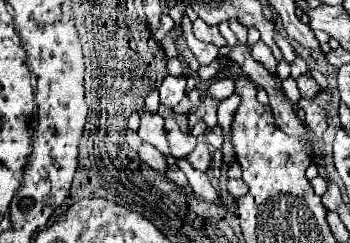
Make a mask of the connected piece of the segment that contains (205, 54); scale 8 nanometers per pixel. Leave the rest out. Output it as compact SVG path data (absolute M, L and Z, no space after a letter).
M184 16L183 18L182 30L184 32L187 46L200 65L212 63L212 61L216 59L216 55L218 55L218 47L214 47L214 45L210 43L202 43L202 41L196 39L192 32L192 22L187 16Z

